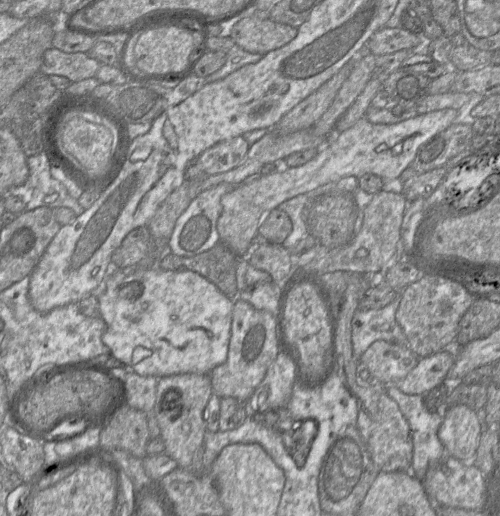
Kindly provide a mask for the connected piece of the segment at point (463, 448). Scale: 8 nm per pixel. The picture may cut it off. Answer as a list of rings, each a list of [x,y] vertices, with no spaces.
[[[458,404],[445,411],[438,437],[448,456],[474,463],[483,430],[482,413]]]

